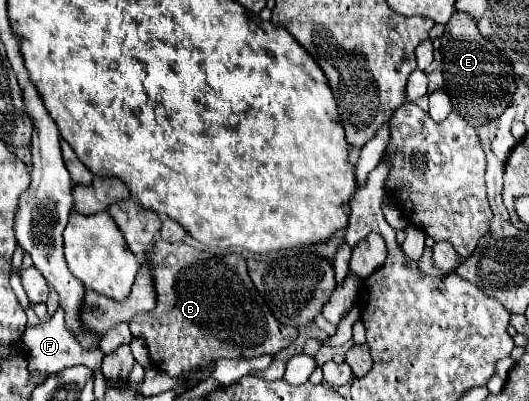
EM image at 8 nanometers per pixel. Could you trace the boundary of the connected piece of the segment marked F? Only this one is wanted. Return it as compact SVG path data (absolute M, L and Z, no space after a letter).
M61 307L56 310L51 320L43 322L36 326L28 326L25 329L25 334L22 336L22 342L29 348L29 364L31 364L31 372L35 376L47 376L53 374L53 372L61 372L63 368L69 368L69 366L75 366L75 364L85 364L89 366L91 370L99 370L101 362L103 362L103 352L101 350L85 350L81 346L77 346L79 342L75 338L71 338L73 334L69 334L65 326L64 312Z

